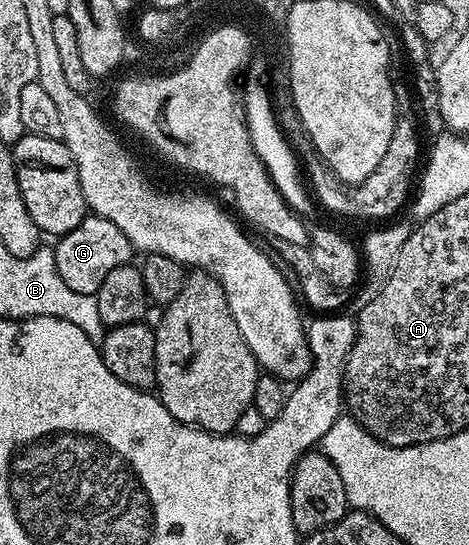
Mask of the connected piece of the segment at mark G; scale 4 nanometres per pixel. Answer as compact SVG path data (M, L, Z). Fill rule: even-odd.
M88 215L72 231L61 234L57 238L58 245L53 246L56 259L56 271L60 271L60 279L72 287L72 291L97 294L100 283L116 267L131 264L135 256L134 244L116 227L116 223L108 223L108 219Z

